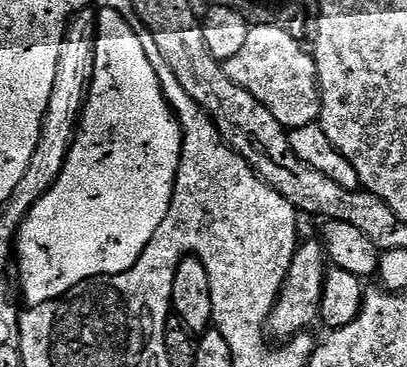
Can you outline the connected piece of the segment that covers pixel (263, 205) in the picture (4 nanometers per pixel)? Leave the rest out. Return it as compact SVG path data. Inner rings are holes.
M182 84L178 87L177 99L172 103L172 111L181 128L181 154L178 156L177 170L174 172L174 184L170 189L168 213L161 220L154 235L150 236L148 248L150 256L159 255L164 262L166 276L157 275L148 298L158 309L159 317L168 320L175 272L187 256L195 256L204 266L205 274L208 276L209 299L214 297L214 286L220 286L218 284L220 272L222 272L222 278L226 276L226 282L230 282L228 278L236 278L234 280L236 284L226 284L226 286L246 286L246 302L250 300L252 305L252 308L246 308L246 312L252 312L252 314L244 316L248 322L246 324L248 332L265 333L271 311L278 301L279 291L283 286L284 278L287 277L288 266L291 265L300 238L298 237L299 213L284 196L278 194L254 171L239 152L232 150L223 142L210 116L194 99L189 98Z

